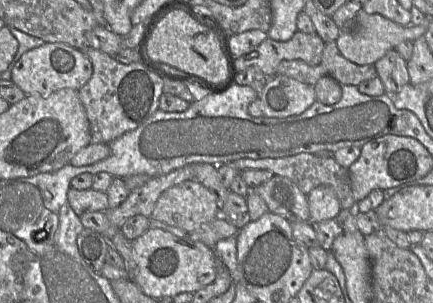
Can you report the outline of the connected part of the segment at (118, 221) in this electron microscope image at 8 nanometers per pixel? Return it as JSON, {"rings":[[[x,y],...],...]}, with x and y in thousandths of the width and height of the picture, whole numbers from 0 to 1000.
{"rings":[[[427,545],[386,574],[344,591],[330,614],[303,630],[291,660],[263,690],[249,690],[249,726],[270,752],[305,713],[330,710],[346,719],[356,677],[383,624],[446,587],[446,545]]]}

